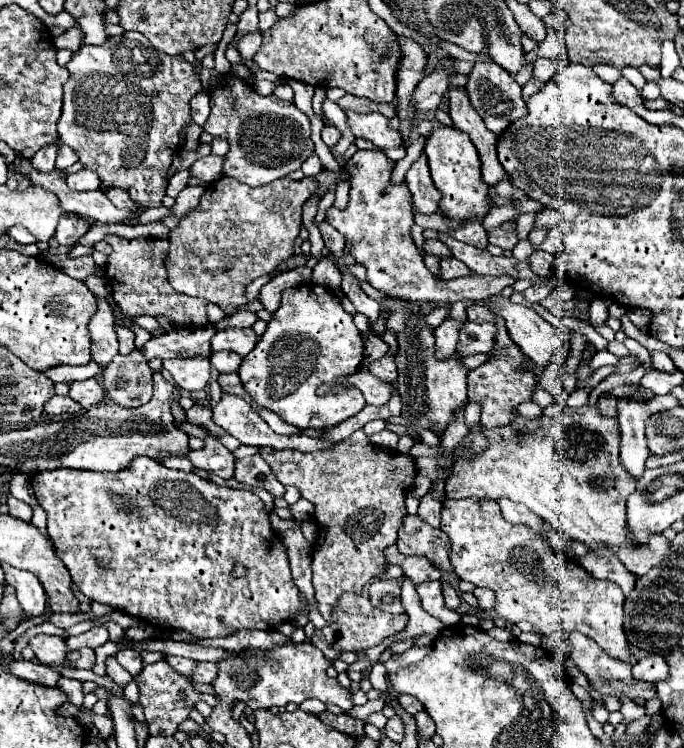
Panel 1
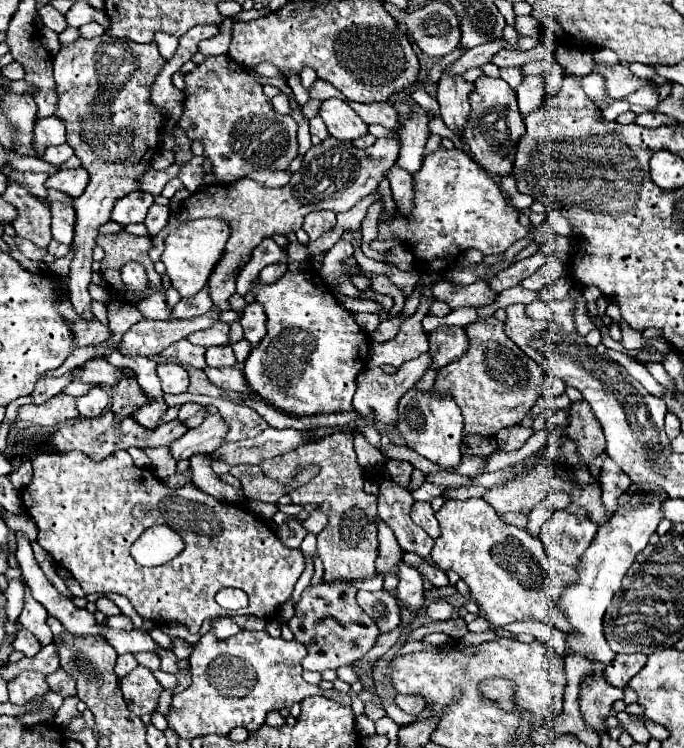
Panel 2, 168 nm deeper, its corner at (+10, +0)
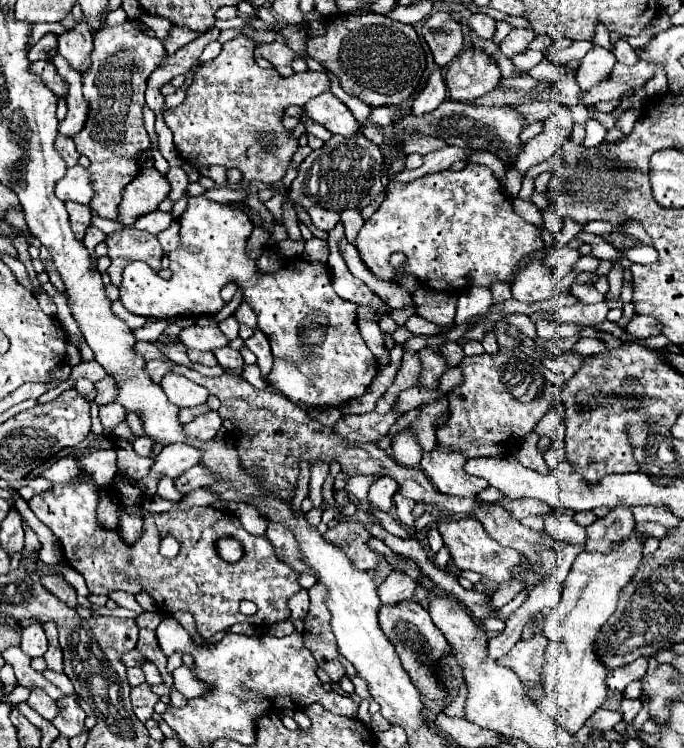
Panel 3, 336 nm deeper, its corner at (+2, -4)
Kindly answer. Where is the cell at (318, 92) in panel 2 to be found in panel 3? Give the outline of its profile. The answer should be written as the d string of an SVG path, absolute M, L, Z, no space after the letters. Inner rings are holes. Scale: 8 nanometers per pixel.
M236 36L234 40L222 46L222 52L206 62L196 74L186 90L186 100L174 108L164 112L164 122L174 134L174 146L182 160L190 162L194 168L202 166L224 166L238 168L244 174L244 180L260 180L266 184L280 182L286 174L286 168L298 150L298 142L290 138L290 132L282 126L284 108L286 106L304 106L304 102L318 96L320 92L330 90L330 80L322 72L296 72L290 78L282 78L276 70L260 68L254 62L252 50L256 44L246 36Z

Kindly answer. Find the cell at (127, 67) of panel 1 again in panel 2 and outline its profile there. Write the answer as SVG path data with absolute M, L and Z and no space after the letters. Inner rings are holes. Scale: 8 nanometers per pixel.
M102 34L98 38L78 38L76 42L62 46L58 56L54 58L54 80L56 80L56 94L58 104L54 116L60 118L66 126L66 142L74 148L74 154L80 158L82 168L90 174L90 182L80 198L74 200L76 210L76 230L74 230L74 262L70 266L68 274L68 288L72 306L76 312L86 318L88 322L94 320L92 314L92 298L88 292L88 284L92 278L92 248L96 246L98 228L110 220L112 206L118 198L126 196L128 192L136 190L140 186L140 178L144 172L152 166L154 150L152 146L160 144L160 126L164 116L156 108L156 104L150 102L152 82L156 80L156 74L164 66L166 58L162 58L158 46L152 44L136 44L128 38L112 38L108 34Z

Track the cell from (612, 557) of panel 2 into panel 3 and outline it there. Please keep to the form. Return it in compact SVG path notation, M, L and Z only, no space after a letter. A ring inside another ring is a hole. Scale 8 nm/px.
M632 534L626 542L618 544L614 552L582 552L570 566L562 600L544 620L544 634L550 640L546 650L546 684L544 698L536 704L544 714L548 714L560 730L578 732L586 720L604 704L606 700L606 668L594 654L594 640L604 622L614 614L620 590L632 580L634 572L642 560L642 540L644 536Z

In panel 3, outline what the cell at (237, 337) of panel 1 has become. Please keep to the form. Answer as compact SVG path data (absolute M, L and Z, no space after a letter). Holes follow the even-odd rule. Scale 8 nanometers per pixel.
M192 324L192 326L186 326L178 338L182 344L186 344L188 348L194 348L194 350L214 350L214 348L228 346L228 340L218 330L218 326Z

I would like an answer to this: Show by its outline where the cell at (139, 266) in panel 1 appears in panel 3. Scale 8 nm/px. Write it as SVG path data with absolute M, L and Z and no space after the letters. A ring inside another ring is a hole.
M124 228L110 234L106 238L106 246L108 246L108 256L112 260L108 274L114 286L120 286L122 270L134 260L142 260L150 268L162 268L160 260L164 250L154 234L148 234L136 228Z

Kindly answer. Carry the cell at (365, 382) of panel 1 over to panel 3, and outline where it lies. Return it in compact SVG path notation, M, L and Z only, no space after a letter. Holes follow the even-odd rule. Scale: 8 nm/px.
M402 430L394 444L392 444L392 456L398 464L402 466L418 466L420 464L420 458L422 458L422 452L420 452L420 446L416 444L416 438L408 432L408 430Z

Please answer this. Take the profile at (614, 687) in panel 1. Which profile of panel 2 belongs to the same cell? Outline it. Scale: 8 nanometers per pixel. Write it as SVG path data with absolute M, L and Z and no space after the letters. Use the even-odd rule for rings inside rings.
M586 674L580 690L580 710L588 726L596 732L606 730L604 718L610 714L612 704L624 698L624 688L608 686L602 674Z

